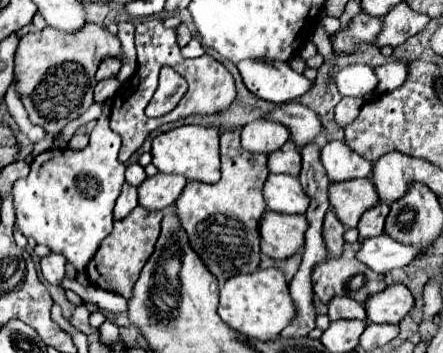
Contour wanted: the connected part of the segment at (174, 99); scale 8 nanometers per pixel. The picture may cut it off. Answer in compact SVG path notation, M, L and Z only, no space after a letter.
M162 67L158 89L145 110L146 116L155 118L172 111L186 93L186 87L188 87L186 81L172 67Z

